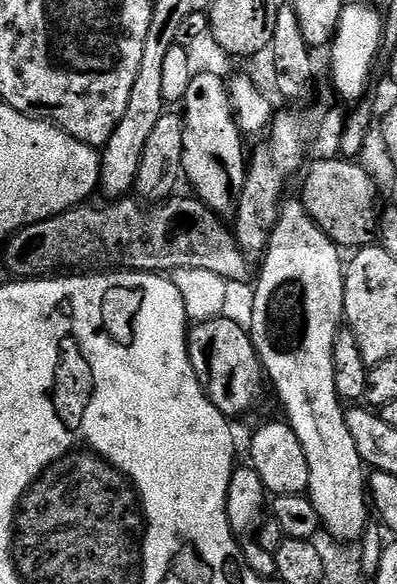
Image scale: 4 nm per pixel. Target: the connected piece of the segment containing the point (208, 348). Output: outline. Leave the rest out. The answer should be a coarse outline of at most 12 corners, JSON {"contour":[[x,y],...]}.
{"contour":[[233,320],[188,329],[204,399],[241,416],[261,396],[253,337]]}

